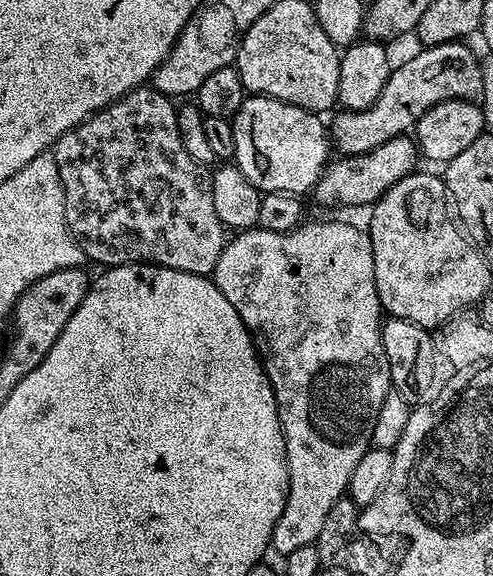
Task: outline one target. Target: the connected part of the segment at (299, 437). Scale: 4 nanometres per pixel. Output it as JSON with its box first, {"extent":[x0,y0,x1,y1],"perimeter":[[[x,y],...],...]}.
{"extent":[211,222,391,557],"perimeter":[[[306,222],[287,233],[271,233],[258,226],[236,232],[219,253],[219,261],[211,276],[219,293],[223,293],[223,297],[227,297],[227,301],[231,301],[231,305],[235,305],[235,313],[239,313],[239,317],[249,328],[253,336],[253,343],[257,347],[257,353],[261,356],[265,372],[271,381],[271,389],[275,393],[275,405],[279,413],[281,432],[285,435],[285,456],[289,470],[287,501],[273,530],[271,544],[272,550],[274,552],[277,550],[278,556],[281,557],[301,548],[302,545],[316,544],[319,529],[323,529],[323,521],[327,518],[327,512],[330,511],[331,505],[335,505],[335,501],[339,501],[348,492],[351,475],[354,473],[356,465],[371,448],[375,433],[375,421],[379,421],[379,409],[383,409],[383,401],[391,394],[389,362],[385,347],[381,344],[383,312],[375,289],[375,261],[371,253],[368,230],[361,228],[360,231],[353,223],[308,223]]]}

